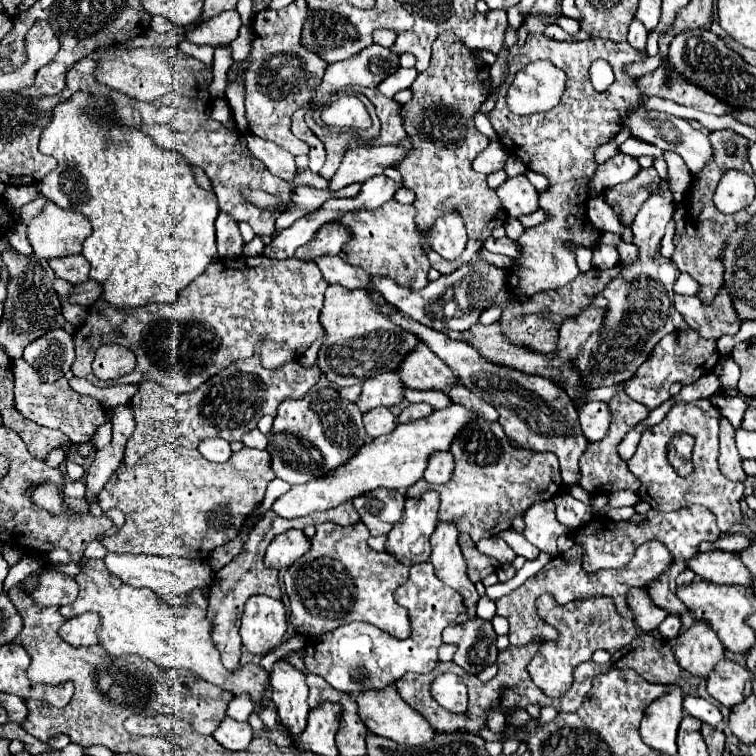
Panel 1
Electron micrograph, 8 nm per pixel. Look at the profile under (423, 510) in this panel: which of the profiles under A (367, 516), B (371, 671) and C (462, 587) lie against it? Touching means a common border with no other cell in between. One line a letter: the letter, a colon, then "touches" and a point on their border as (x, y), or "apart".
A: touches (402, 516)
B: touches (419, 563)
C: touches (429, 540)

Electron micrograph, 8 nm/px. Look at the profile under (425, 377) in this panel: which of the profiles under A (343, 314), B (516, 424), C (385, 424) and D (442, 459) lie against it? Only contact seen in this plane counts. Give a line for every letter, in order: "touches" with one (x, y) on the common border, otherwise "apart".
A: touches (408, 355)
B: touches (442, 361)
C: apart
D: apart

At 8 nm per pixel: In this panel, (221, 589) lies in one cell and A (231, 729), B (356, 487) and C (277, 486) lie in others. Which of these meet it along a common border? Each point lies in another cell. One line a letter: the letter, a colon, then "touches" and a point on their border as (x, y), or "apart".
A: apart
B: touches (287, 517)
C: touches (263, 515)

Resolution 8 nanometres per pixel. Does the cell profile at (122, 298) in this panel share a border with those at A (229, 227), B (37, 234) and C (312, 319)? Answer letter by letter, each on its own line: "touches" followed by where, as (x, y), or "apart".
A: touches (215, 236)
B: touches (78, 213)
C: touches (158, 302)

